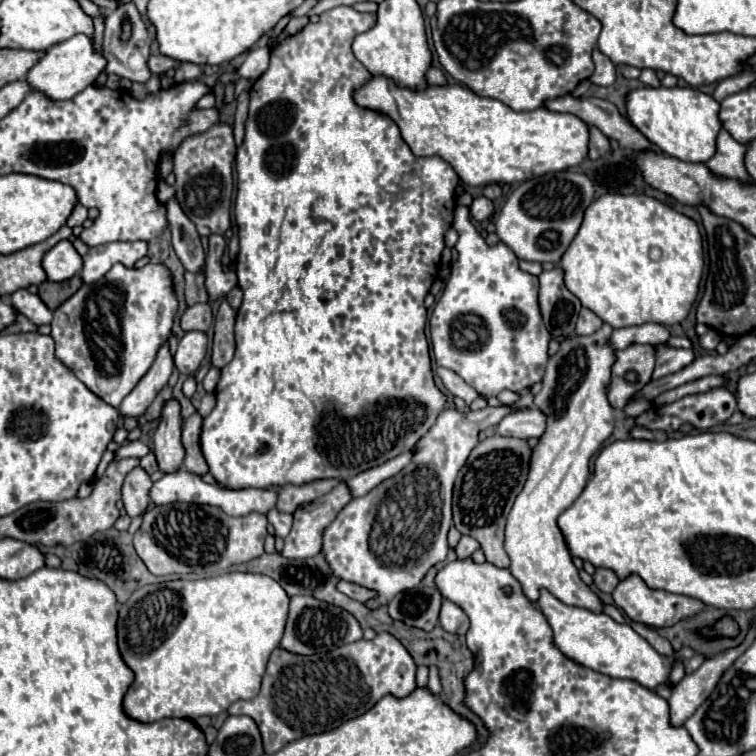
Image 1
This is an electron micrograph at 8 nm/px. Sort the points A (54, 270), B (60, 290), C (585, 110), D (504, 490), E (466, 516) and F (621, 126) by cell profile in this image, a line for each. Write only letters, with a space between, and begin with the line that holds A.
A
B
C F
D E

